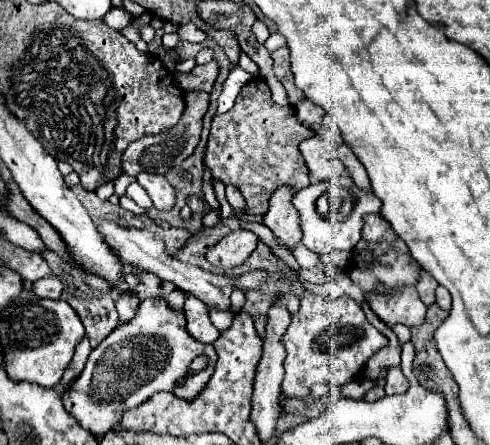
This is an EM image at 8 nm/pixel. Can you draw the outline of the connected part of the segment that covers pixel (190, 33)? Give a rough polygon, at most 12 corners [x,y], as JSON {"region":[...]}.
{"region":[[195,24],[179,26],[179,38],[191,44],[205,40]]}

